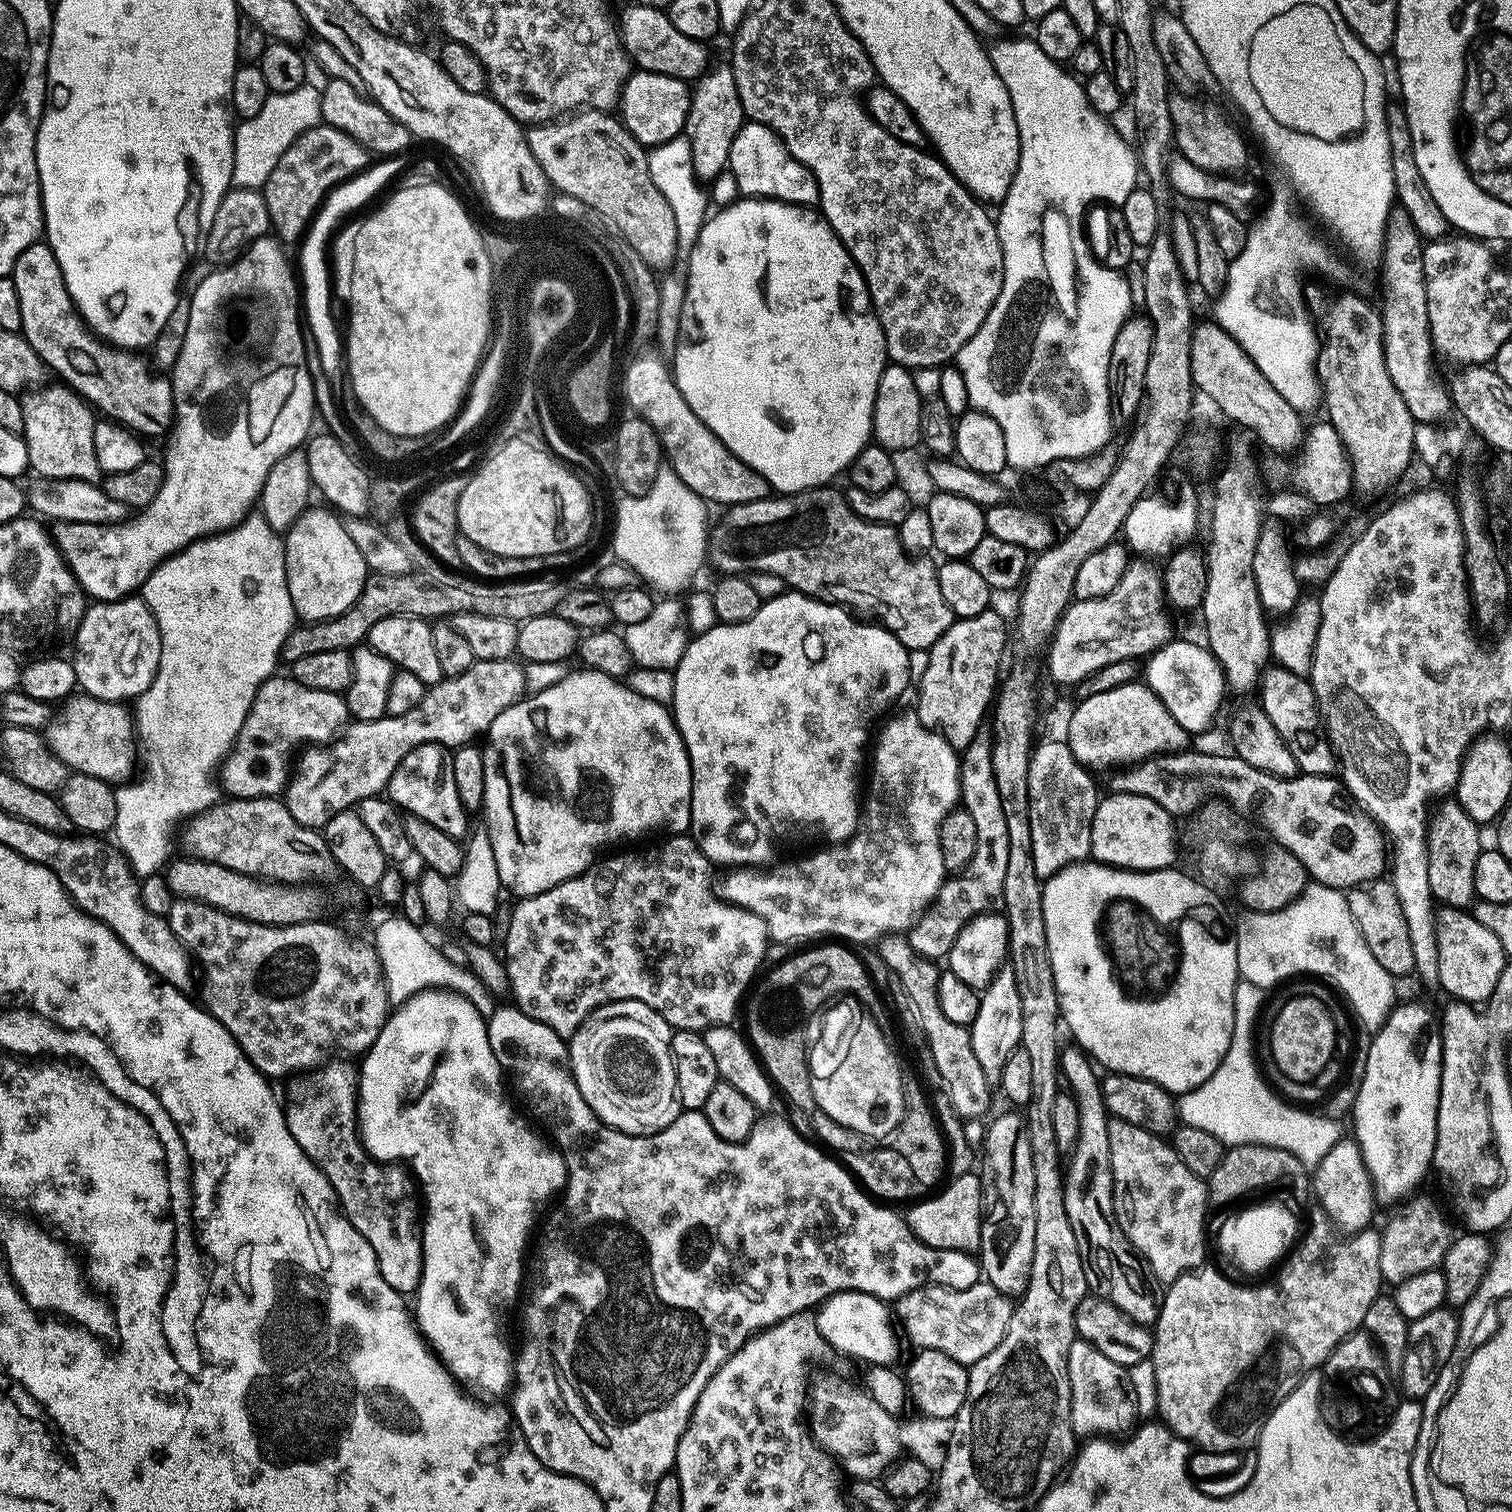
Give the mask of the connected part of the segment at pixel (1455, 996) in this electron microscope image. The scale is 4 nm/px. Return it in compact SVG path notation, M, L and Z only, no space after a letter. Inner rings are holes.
M1441 907L1436 913L1436 937L1438 938L1438 984L1452 995L1451 999L1473 1006L1483 1005L1494 994L1498 978L1502 978L1506 953L1502 942L1482 922L1478 922L1471 911Z

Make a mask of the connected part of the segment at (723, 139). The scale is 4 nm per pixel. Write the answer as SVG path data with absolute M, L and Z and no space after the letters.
M724 62L707 71L690 88L688 117L684 123L683 135L687 136L692 150L692 161L697 173L711 180L718 173L725 171L730 158L730 146L738 130L746 122L742 102L738 98L738 86L734 82L731 63Z

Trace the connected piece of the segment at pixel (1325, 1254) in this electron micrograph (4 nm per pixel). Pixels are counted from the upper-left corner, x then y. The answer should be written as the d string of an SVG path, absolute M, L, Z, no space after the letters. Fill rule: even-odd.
M1319 1219L1279 1265L1280 1277L1273 1284L1251 1288L1235 1284L1216 1268L1201 1266L1167 1285L1154 1325L1150 1357L1158 1378L1156 1406L1159 1419L1189 1445L1195 1440L1200 1440L1201 1446L1208 1444L1208 1448L1248 1444L1256 1436L1260 1420L1268 1420L1268 1413L1302 1382L1304 1375L1327 1365L1332 1351L1363 1329L1366 1310L1370 1310L1374 1298L1382 1295L1380 1232L1369 1226L1360 1232L1341 1234L1331 1220Z

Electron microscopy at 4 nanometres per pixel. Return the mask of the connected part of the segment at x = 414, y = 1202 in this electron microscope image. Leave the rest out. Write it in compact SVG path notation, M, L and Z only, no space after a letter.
M347 1059L329 1060L301 1079L305 1080L293 1090L292 1105L286 1108L288 1129L310 1162L326 1174L340 1210L354 1230L370 1242L382 1278L386 1278L396 1292L412 1294L420 1284L424 1265L422 1204L417 1196L418 1188L399 1163L377 1162L361 1144L356 1119L358 1068L355 1063L347 1064L344 1060Z

